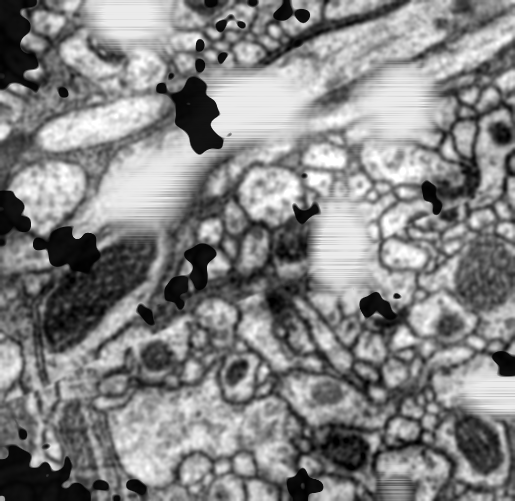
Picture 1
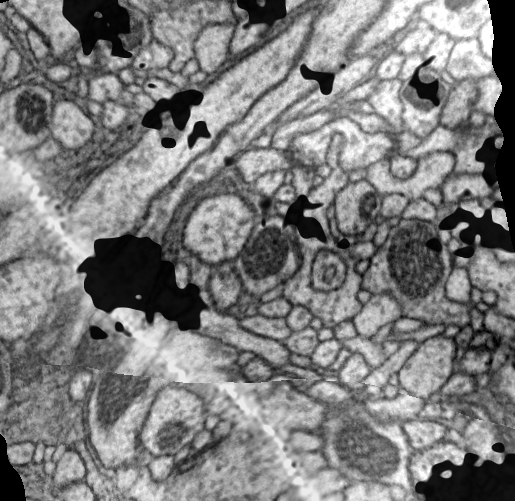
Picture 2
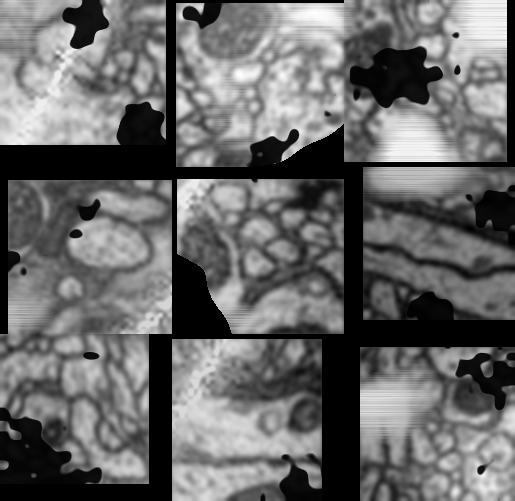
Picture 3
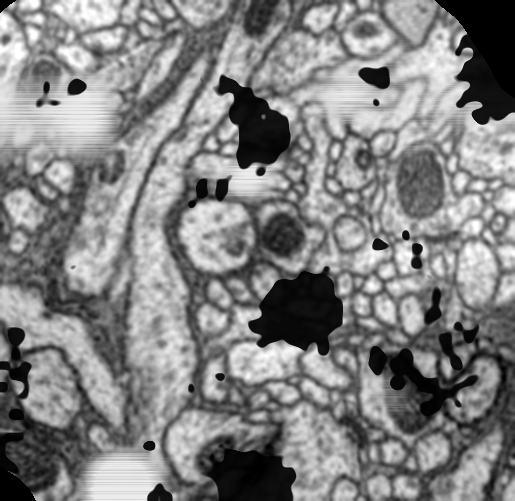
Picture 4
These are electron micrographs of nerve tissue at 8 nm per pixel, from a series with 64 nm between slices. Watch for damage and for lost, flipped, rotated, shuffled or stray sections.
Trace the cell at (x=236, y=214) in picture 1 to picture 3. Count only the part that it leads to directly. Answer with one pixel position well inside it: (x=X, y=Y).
(x=417, y=372)

